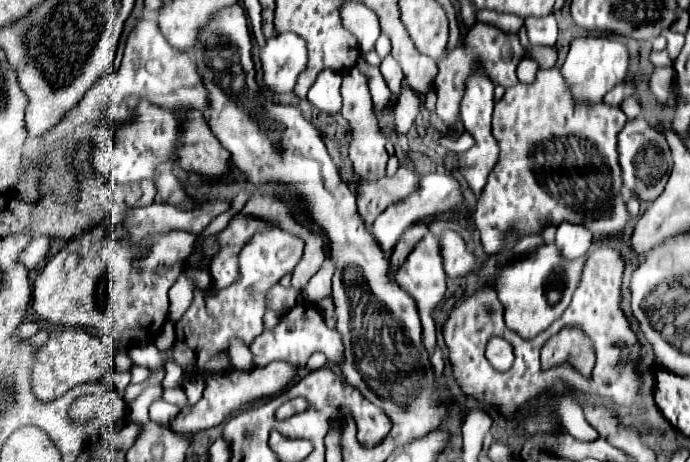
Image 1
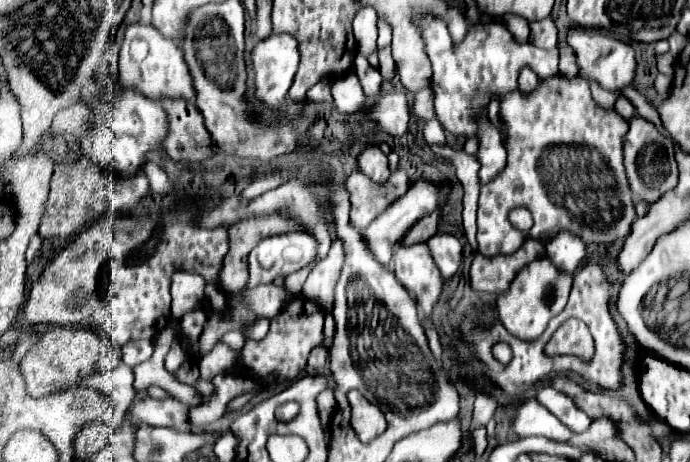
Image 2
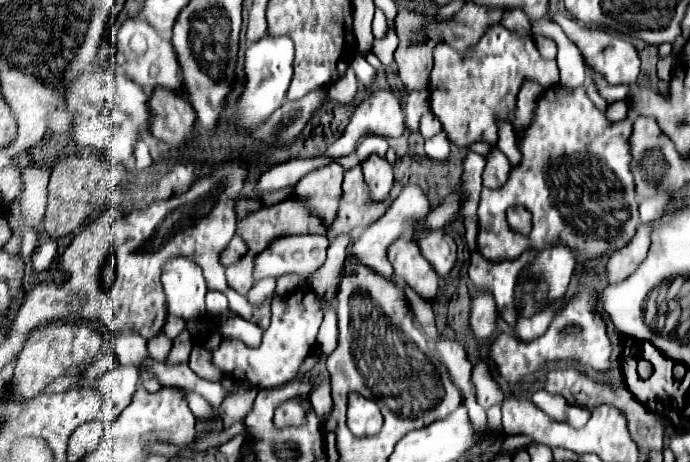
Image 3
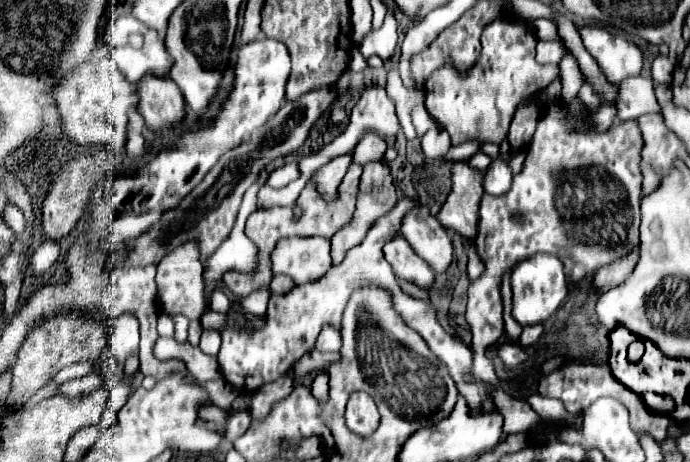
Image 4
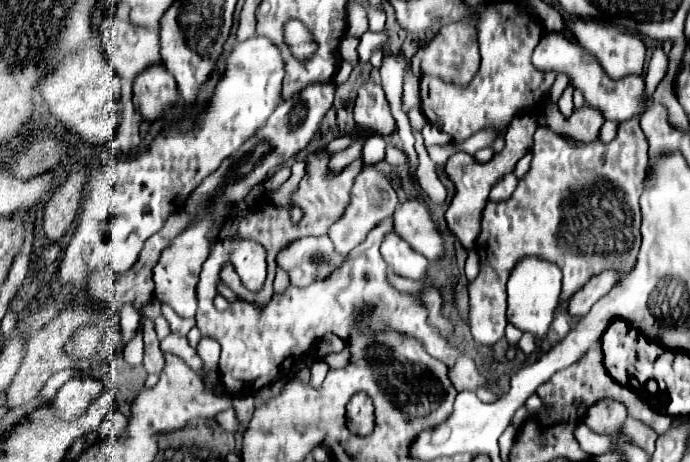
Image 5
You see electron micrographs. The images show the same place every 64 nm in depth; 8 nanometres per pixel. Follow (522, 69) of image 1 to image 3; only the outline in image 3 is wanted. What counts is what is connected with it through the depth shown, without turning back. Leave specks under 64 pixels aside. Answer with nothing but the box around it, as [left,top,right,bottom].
[514,80,542,132]

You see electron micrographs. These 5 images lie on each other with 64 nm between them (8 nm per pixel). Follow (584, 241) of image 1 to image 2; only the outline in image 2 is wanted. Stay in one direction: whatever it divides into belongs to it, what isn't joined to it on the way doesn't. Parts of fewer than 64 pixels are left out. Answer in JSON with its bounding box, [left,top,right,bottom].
[546,230,586,272]

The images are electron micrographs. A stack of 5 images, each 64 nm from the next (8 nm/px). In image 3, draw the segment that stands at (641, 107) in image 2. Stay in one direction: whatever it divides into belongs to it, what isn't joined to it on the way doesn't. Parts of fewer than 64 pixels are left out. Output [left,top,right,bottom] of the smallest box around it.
[590,69,630,104]

